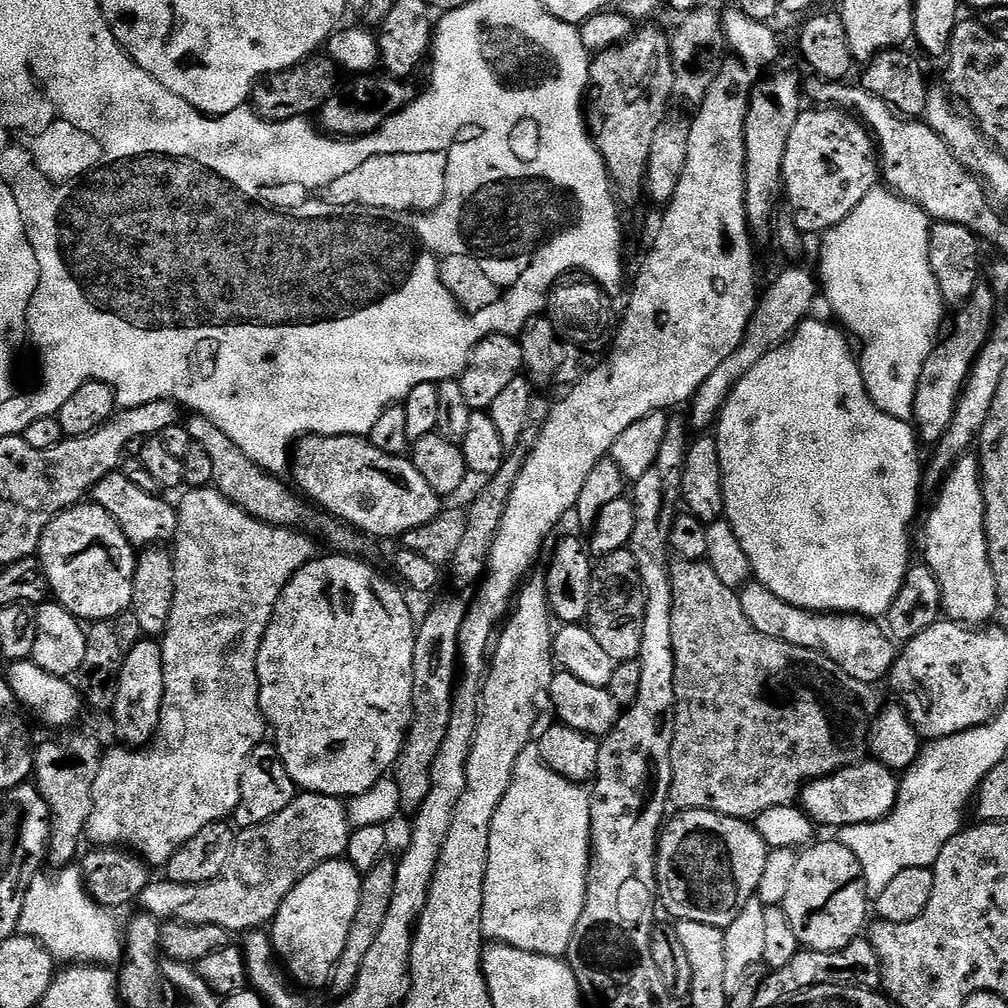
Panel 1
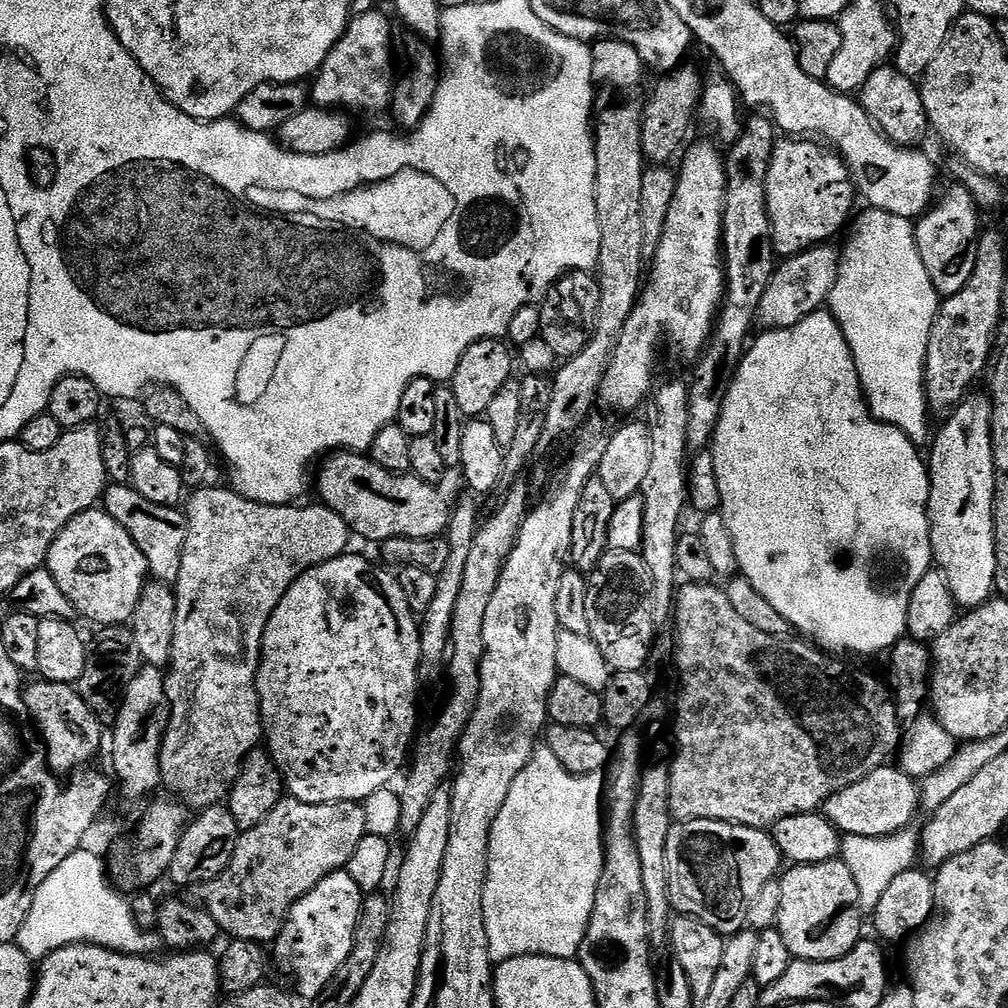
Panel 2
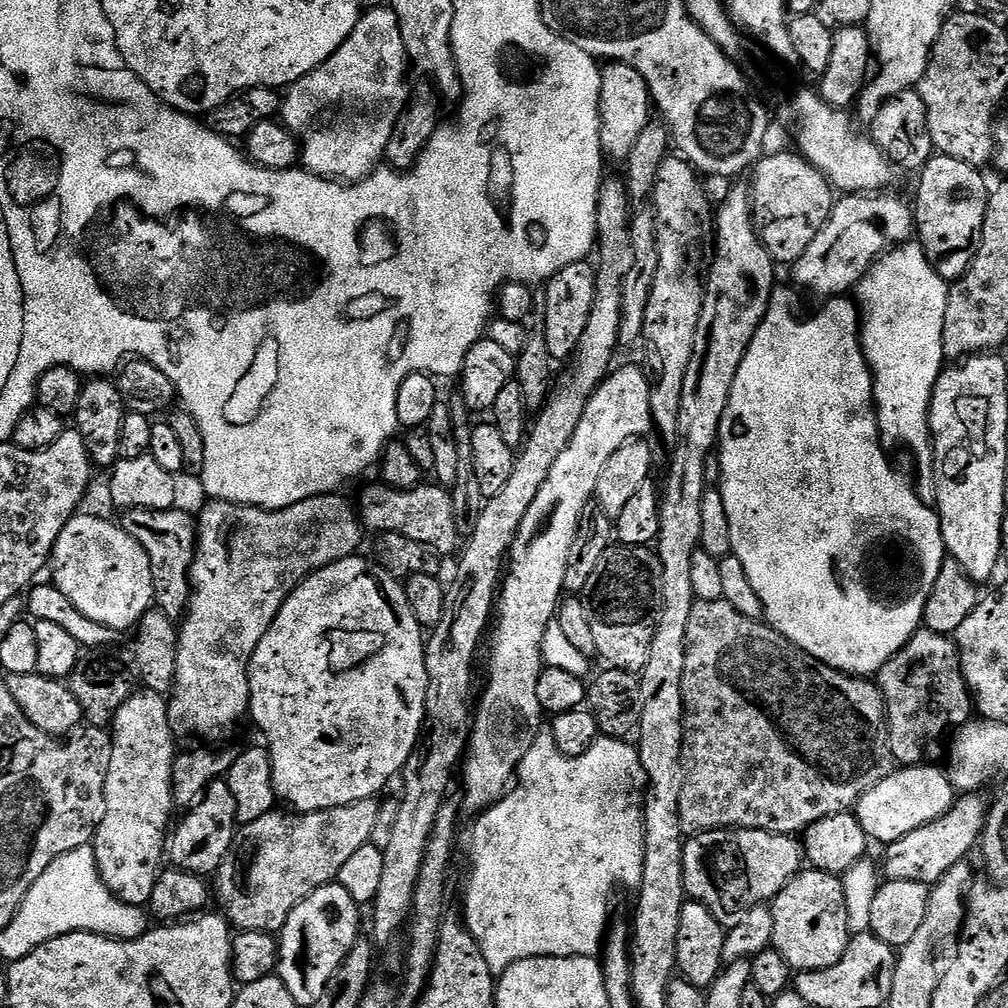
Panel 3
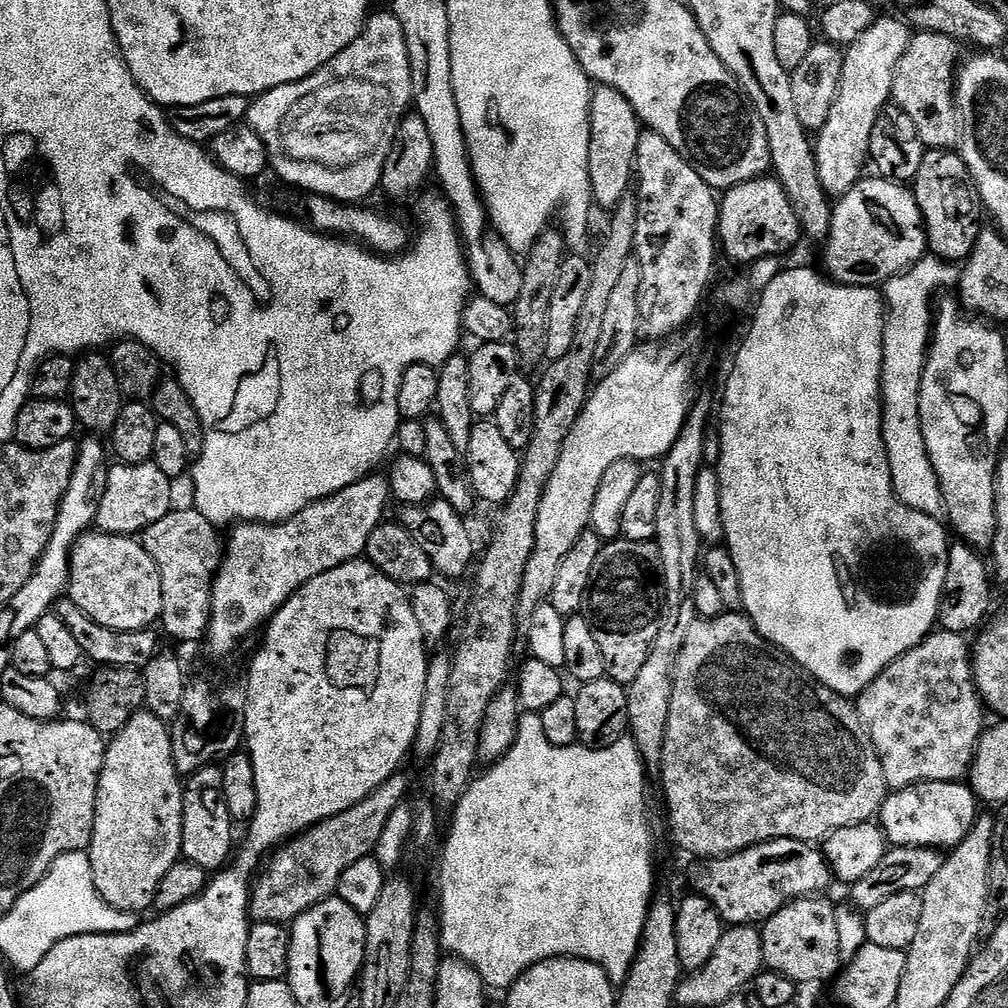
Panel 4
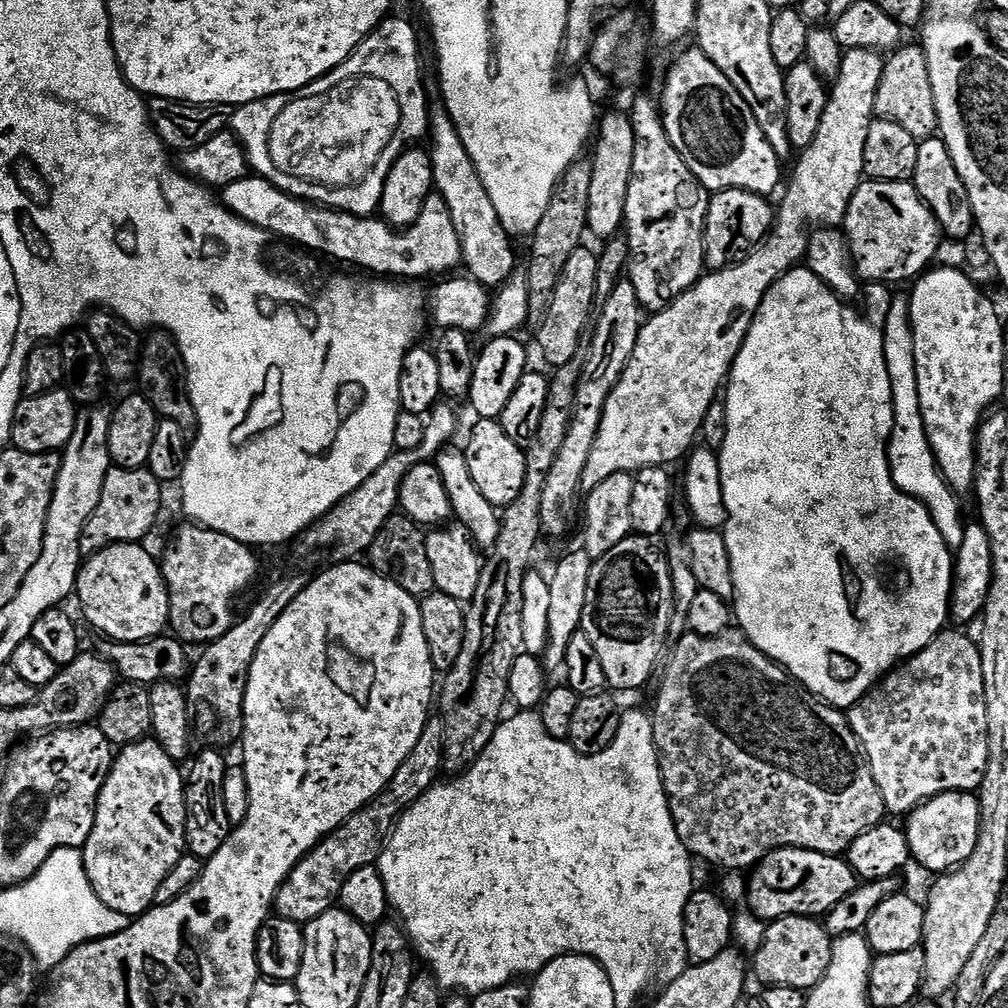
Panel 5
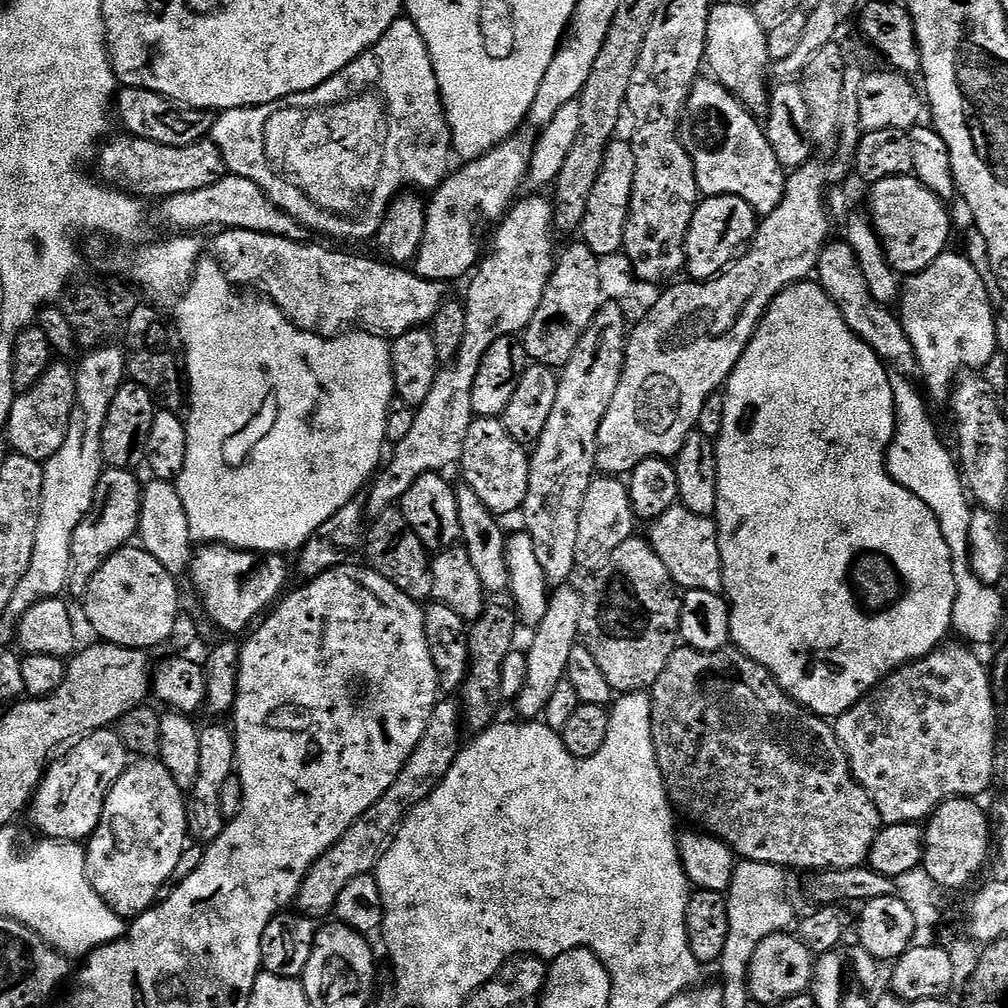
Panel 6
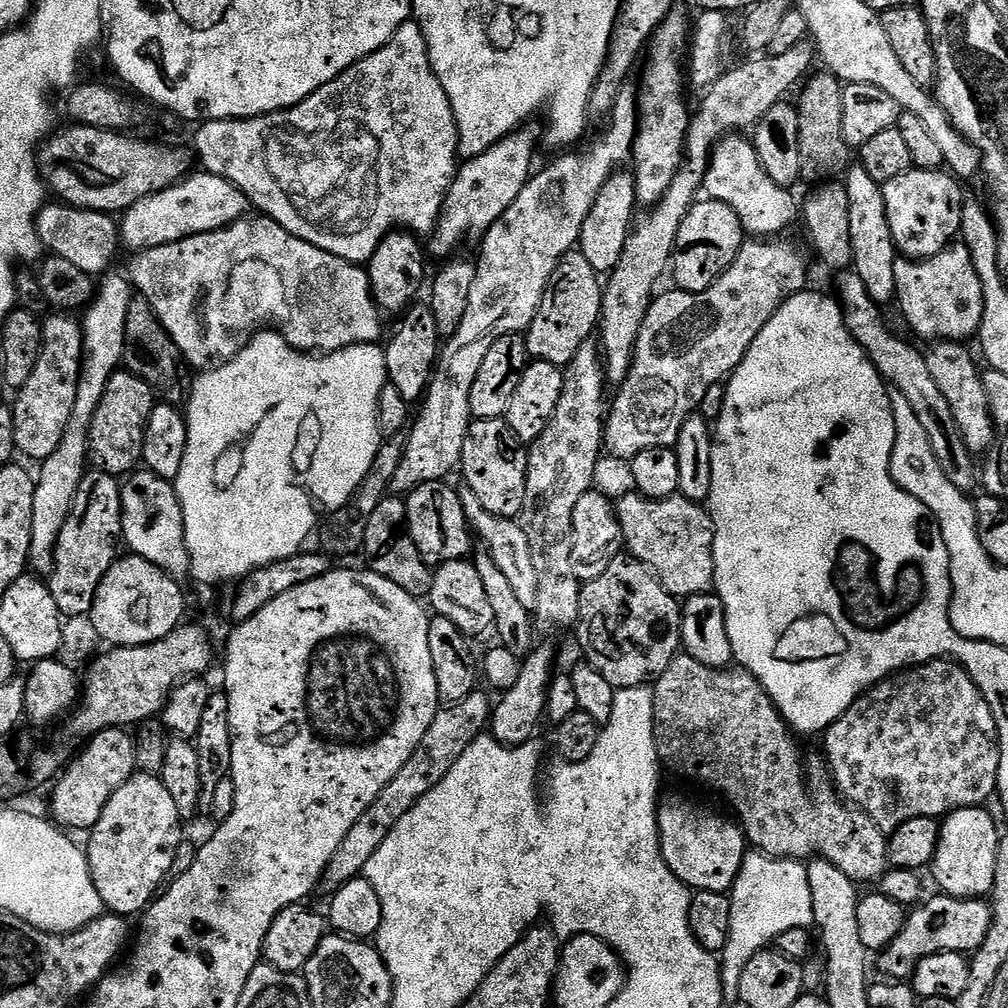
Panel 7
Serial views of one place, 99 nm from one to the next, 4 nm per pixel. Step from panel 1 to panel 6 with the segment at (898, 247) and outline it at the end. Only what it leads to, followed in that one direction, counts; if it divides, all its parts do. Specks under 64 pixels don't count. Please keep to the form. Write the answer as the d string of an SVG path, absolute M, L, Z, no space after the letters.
M899 374L892 376L896 429L888 447L888 472L896 483L910 490L910 494L922 498L922 502L926 502L926 506L934 510L934 518L938 518L942 538L946 538L956 583L951 631L957 632L961 636L957 637L969 645L988 644L995 638L996 631L1004 620L1004 600L996 593L995 587L983 584L972 572L968 557L968 539L973 505L970 503L970 496L965 489L957 461L951 451L948 453L944 449L935 426L928 424L925 397L920 397L912 389L912 383L909 377Z

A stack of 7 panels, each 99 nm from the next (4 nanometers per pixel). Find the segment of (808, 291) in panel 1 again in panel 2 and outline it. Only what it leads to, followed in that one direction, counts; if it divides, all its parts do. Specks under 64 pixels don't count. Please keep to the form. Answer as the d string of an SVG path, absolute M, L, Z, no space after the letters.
M832 246L807 248L805 252L777 263L776 273L770 278L770 286L766 286L766 294L762 294L762 302L758 306L756 319L759 327L771 330L798 326L798 322L802 322L810 314L821 311L836 281L837 267L838 252Z

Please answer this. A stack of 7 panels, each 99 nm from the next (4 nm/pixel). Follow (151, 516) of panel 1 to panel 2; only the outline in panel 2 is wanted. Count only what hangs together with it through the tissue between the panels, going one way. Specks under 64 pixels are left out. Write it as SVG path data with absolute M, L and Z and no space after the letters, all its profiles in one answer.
M109 483L104 489L102 508L110 514L110 518L114 518L114 522L118 522L118 526L122 526L122 530L126 530L126 534L130 534L130 538L134 538L138 550L142 550L146 558L151 579L175 585L178 570L182 566L182 550L188 529L185 513L179 507L167 508L142 498L142 494L128 484L114 483Z

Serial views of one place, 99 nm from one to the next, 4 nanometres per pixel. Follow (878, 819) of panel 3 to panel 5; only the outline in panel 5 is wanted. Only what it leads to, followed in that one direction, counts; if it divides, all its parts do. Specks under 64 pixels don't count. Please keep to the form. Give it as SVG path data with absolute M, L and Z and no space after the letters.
M943 792L934 798L924 801L912 812L907 813L906 835L908 851L911 859L916 860L931 874L943 874L952 871L974 854L974 846L978 846L978 826L980 825L980 801L971 792Z

